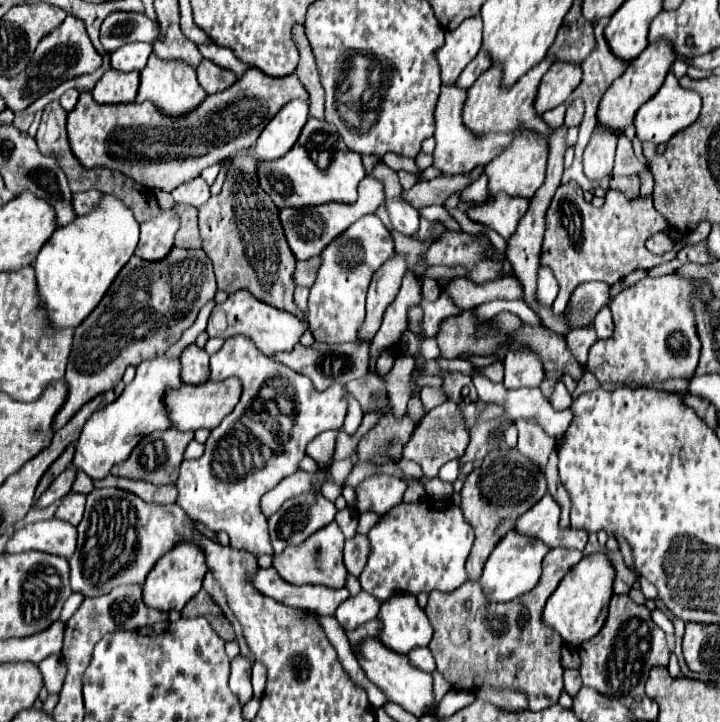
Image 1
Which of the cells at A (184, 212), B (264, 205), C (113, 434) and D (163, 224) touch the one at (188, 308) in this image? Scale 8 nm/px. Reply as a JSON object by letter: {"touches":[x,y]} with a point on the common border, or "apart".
{"A":{"touches":[187,248]},"B":{"touches":[212,265]},"C":{"touches":[149,358]},"D":{"touches":[154,259]}}

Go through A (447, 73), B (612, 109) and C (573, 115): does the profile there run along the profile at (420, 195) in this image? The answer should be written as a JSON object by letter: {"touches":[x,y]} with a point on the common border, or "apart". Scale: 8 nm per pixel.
{"A":"apart","B":"apart","C":"apart"}

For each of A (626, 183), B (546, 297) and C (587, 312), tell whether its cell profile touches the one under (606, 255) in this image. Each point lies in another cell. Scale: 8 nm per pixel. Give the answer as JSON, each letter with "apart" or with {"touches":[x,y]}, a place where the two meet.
{"A":{"touches":[623,192]},"B":{"touches":[555,280]},"C":{"touches":[582,282]}}

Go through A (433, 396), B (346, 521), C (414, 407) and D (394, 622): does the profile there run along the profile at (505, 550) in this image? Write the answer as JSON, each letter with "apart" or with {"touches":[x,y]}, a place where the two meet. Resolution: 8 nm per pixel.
{"A":"apart","B":"apart","C":"apart","D":"apart"}

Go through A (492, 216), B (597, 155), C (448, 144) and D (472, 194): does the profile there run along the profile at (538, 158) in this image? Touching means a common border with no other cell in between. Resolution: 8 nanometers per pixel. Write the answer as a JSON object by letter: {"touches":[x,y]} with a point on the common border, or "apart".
{"A":{"touches":[507,194]},"B":"apart","C":{"touches":[502,152]},"D":{"touches":[486,187]}}

